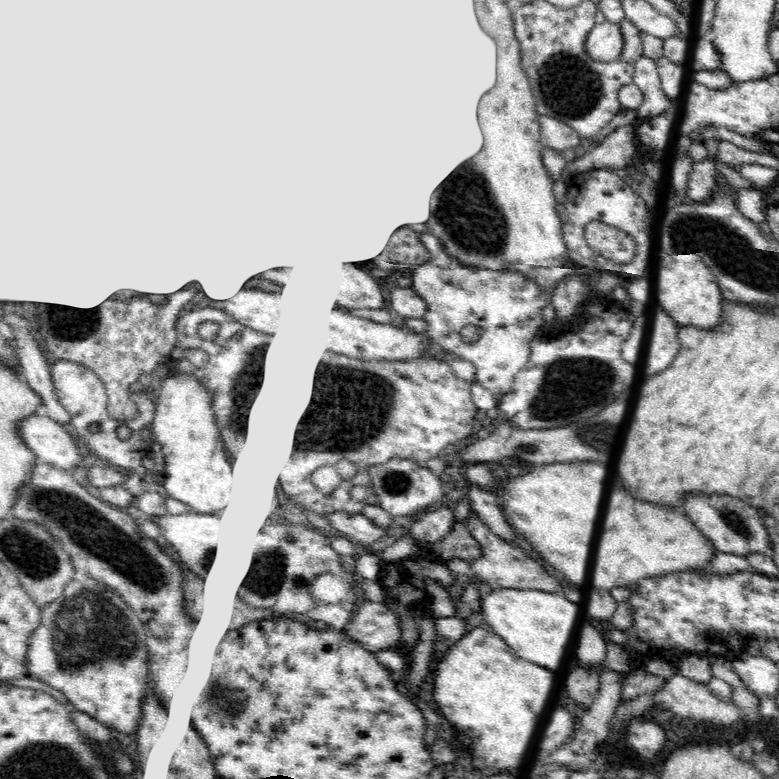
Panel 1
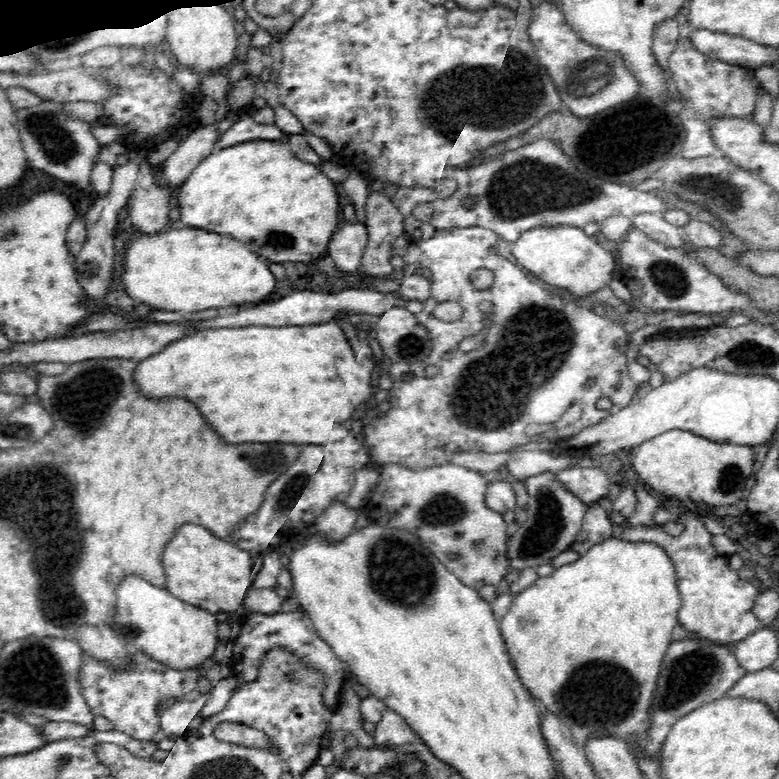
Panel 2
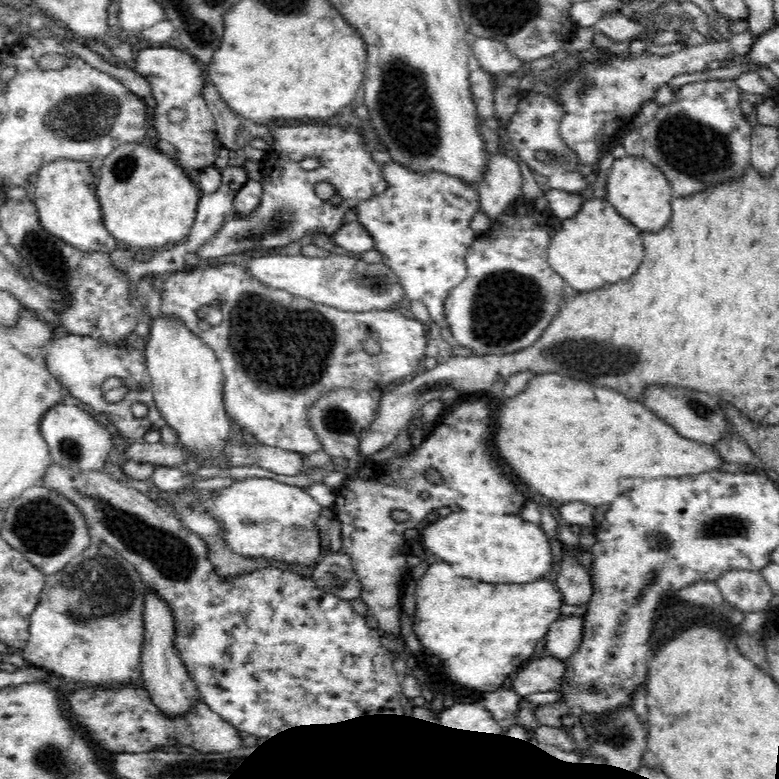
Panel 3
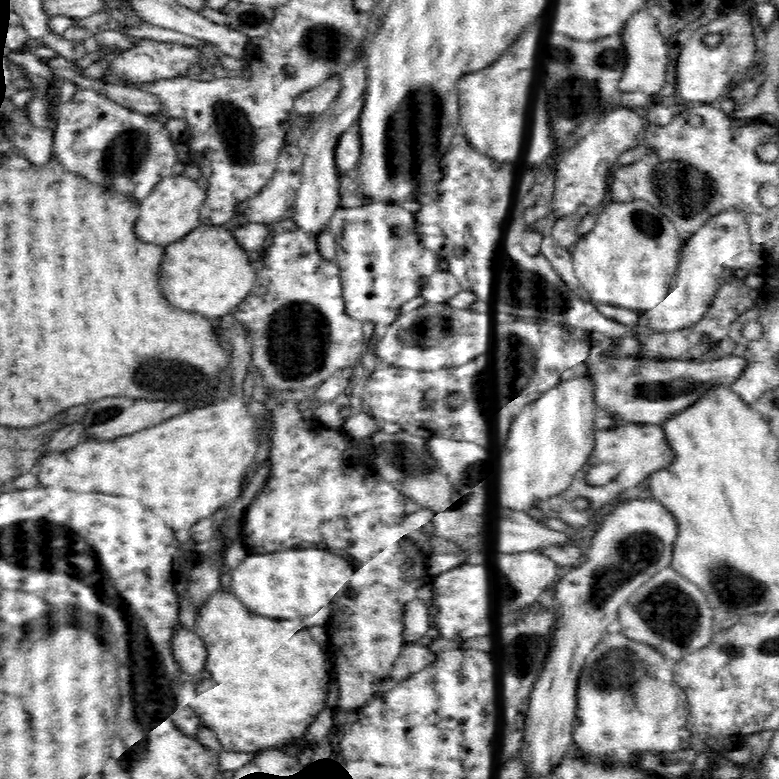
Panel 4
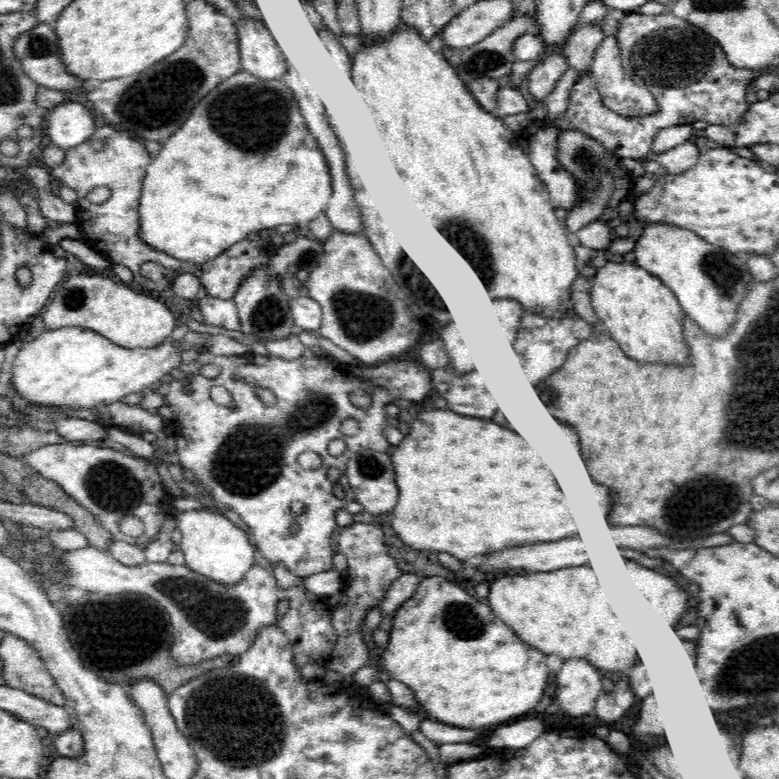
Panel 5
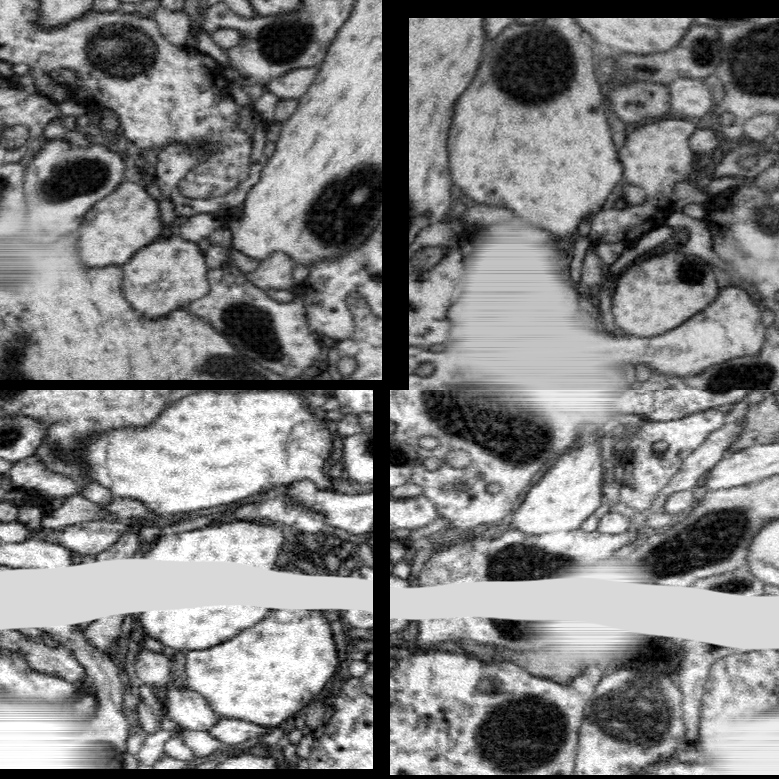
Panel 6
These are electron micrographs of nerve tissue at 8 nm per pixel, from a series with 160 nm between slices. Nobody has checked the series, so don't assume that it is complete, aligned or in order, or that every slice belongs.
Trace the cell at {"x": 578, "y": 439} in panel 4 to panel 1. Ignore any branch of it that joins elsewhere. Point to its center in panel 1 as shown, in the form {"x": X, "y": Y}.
{"x": 197, "y": 472}

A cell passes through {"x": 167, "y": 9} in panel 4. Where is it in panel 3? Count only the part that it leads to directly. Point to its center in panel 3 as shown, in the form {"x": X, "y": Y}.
{"x": 585, "y": 15}

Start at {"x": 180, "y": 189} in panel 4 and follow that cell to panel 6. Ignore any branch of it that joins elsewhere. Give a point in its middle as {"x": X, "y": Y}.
{"x": 117, "y": 226}

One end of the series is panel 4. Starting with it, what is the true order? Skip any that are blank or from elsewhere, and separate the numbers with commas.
4, 3, 1, 6, 2, 5

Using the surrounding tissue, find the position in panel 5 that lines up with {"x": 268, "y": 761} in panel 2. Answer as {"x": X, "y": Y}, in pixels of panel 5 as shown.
{"x": 618, "y": 78}

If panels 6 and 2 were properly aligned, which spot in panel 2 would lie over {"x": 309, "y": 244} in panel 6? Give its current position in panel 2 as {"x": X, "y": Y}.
{"x": 374, "y": 563}

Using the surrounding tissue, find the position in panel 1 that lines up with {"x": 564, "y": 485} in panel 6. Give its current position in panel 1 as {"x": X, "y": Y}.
{"x": 195, "y": 464}

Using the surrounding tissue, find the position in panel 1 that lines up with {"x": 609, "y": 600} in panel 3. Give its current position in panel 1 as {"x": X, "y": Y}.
{"x": 617, "y": 684}

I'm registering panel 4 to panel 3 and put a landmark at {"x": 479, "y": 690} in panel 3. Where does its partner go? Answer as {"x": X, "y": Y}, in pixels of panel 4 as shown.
{"x": 253, "y": 749}

